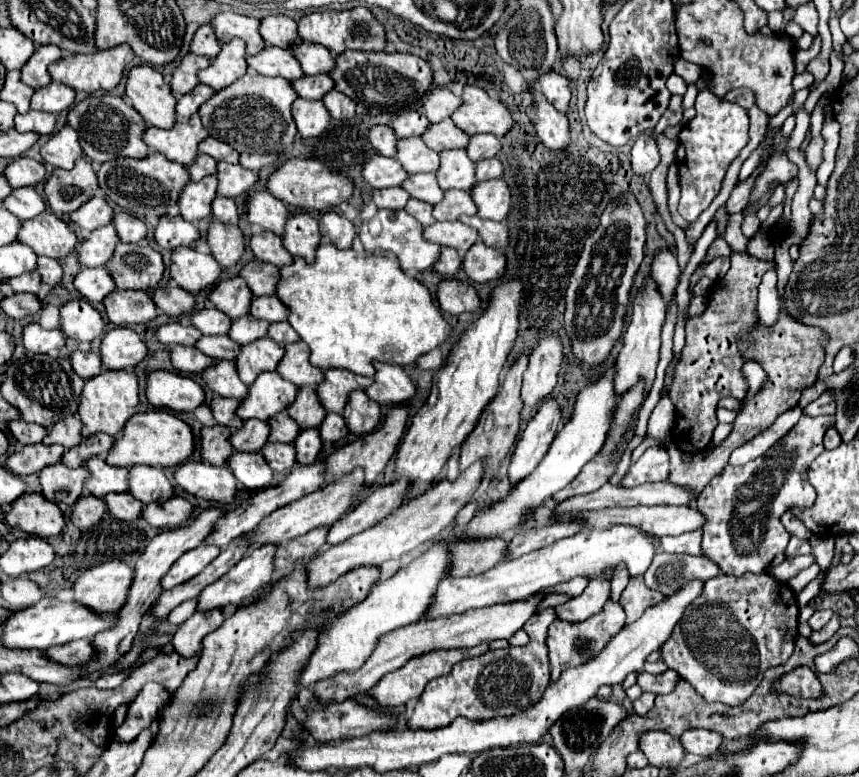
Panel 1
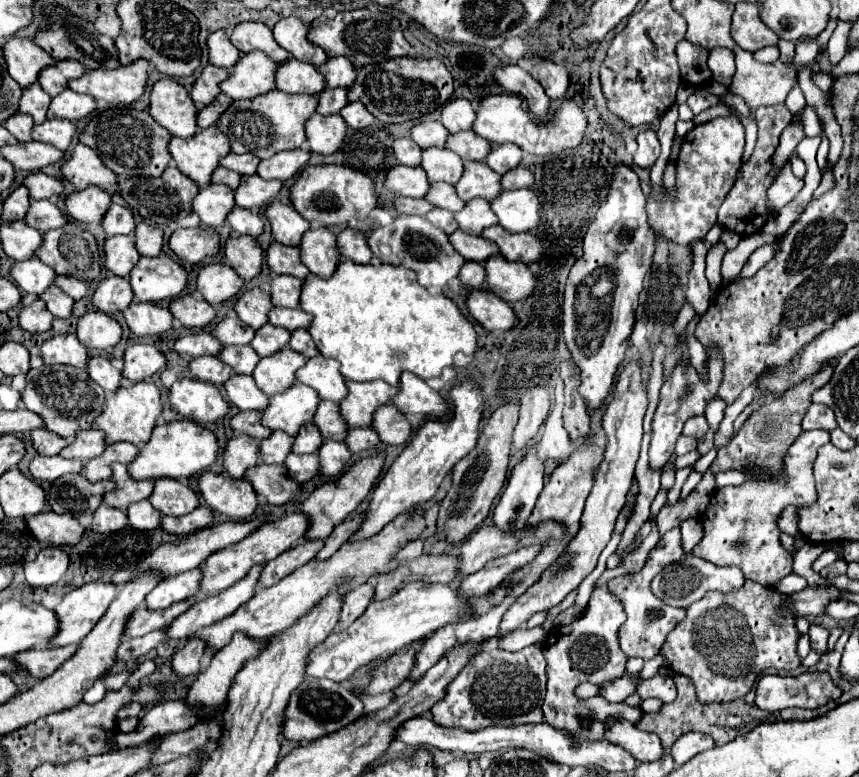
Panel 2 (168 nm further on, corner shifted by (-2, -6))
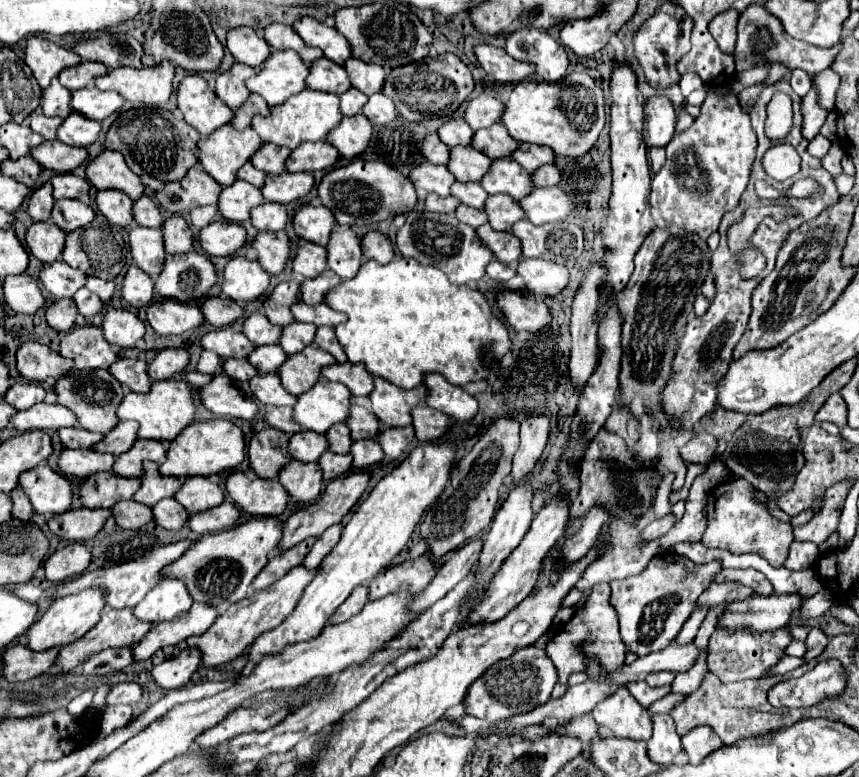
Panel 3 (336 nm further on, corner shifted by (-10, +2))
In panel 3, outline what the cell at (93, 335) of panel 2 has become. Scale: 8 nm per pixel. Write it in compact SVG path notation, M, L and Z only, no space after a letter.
M106 308L104 320L102 320L102 332L110 344L132 348L144 336L144 322L136 314L124 308L118 308L118 310Z

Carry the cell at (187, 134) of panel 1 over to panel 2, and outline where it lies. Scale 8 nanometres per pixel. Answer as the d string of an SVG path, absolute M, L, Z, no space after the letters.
M206 128L192 140L172 138L170 152L180 172L192 178L198 186L208 186L220 160L232 152L232 146L218 128Z

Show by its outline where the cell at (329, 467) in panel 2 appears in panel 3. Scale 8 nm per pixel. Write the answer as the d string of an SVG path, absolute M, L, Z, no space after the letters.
M356 440L356 442L352 442L350 454L354 458L352 464L358 470L370 468L372 464L378 464L378 462L384 460L384 454L382 454L380 446L376 444L376 440Z

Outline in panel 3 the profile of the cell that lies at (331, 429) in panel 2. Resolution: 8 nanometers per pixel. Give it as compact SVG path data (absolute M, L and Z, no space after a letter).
M352 404L352 412L348 414L346 424L348 424L348 428L352 428L352 438L354 440L374 438L380 432L378 418L370 410L366 410L362 406L356 406L356 404Z

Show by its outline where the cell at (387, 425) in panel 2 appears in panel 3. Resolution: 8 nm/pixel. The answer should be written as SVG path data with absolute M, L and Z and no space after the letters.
M422 404L412 410L412 426L420 442L438 442L448 434L452 422L442 412Z

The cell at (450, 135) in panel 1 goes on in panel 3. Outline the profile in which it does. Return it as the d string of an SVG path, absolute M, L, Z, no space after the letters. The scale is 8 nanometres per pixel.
M496 122L490 128L476 130L470 146L484 152L488 158L496 160L496 158L508 158L516 150L518 142L516 140L510 142L510 136L508 136L504 124Z

